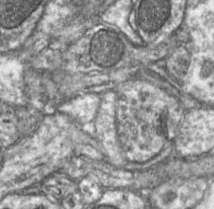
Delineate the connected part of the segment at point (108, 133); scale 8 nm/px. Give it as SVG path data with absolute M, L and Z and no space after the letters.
M108 90L101 95L101 103L91 126L91 132L98 140L105 155L105 161L117 168L128 163L121 147L116 123L117 95Z

